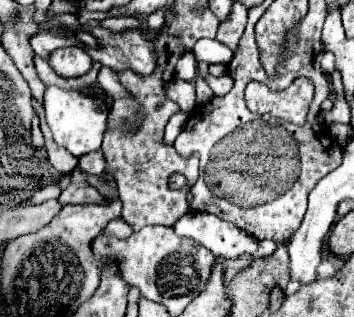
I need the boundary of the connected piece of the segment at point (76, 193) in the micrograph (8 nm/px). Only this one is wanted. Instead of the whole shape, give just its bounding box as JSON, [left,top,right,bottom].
[59,167,105,205]

